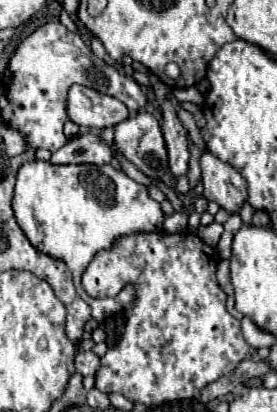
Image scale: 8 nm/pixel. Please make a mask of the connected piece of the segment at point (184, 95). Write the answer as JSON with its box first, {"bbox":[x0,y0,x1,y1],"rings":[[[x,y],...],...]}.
{"bbox":[173,86,204,105],"rings":[[[195,86],[183,89],[175,89],[173,94],[179,102],[192,102],[197,105],[200,105],[202,102],[204,102],[204,96],[197,90]]]}

